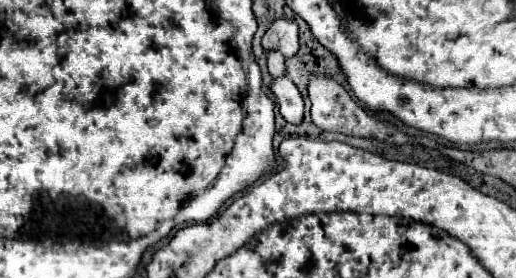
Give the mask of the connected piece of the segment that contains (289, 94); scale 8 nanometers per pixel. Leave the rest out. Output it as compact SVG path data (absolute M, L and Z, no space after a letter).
M286 75L282 79L274 79L272 93L278 99L280 115L288 123L294 123L294 125L302 123L302 117L304 117L304 99L302 99L298 87Z

